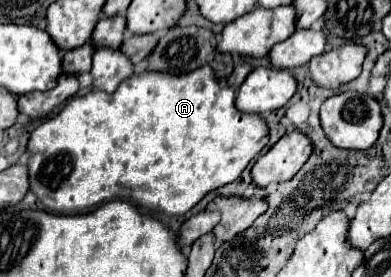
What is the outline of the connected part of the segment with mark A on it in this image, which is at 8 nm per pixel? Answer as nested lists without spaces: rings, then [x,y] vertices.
[[[201,66],[199,70],[193,70],[191,74],[181,74],[181,76],[159,74],[159,72],[141,72],[141,74],[133,74],[133,76],[125,78],[113,94],[103,94],[103,92],[93,90],[85,96],[77,96],[77,98],[69,100],[57,116],[53,116],[53,118],[45,120],[41,126],[37,126],[31,134],[31,140],[29,140],[29,152],[31,152],[31,158],[29,158],[31,180],[29,182],[31,182],[31,192],[35,192],[37,198],[45,204],[45,208],[49,212],[55,212],[55,214],[87,212],[87,210],[93,210],[93,206],[101,206],[101,204],[111,202],[115,198],[117,200],[125,198],[129,202],[135,202],[143,210],[181,216],[187,210],[191,210],[207,192],[221,188],[229,182],[235,182],[241,176],[241,172],[247,168],[251,158],[263,150],[267,140],[269,140],[269,126],[267,126],[265,118],[259,114],[239,112],[235,108],[235,88],[233,86],[221,86],[221,82],[217,80],[211,66]]]

